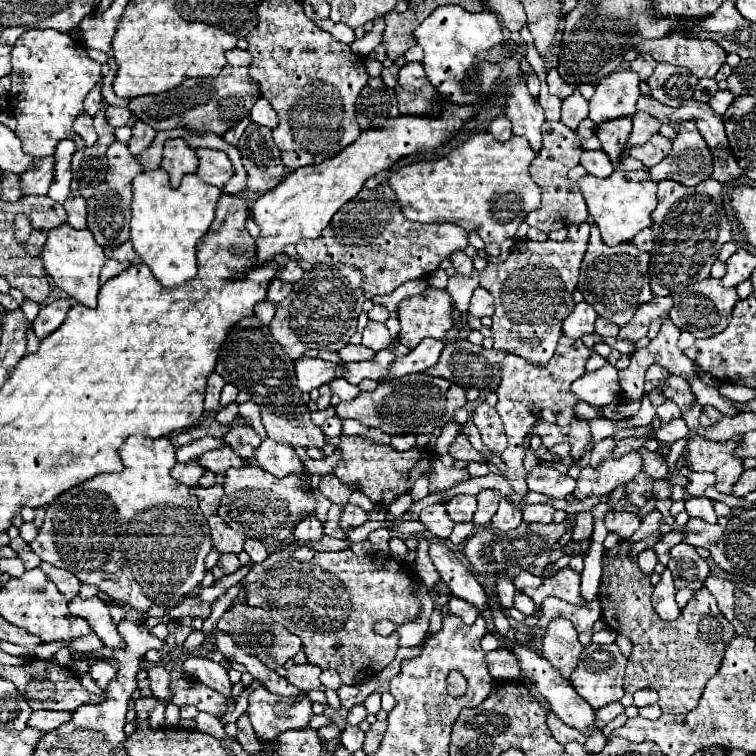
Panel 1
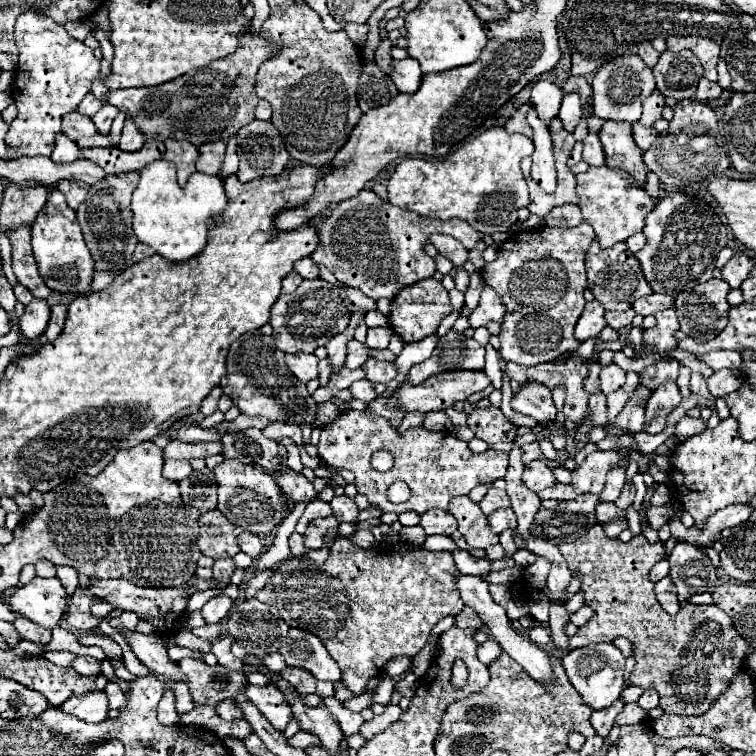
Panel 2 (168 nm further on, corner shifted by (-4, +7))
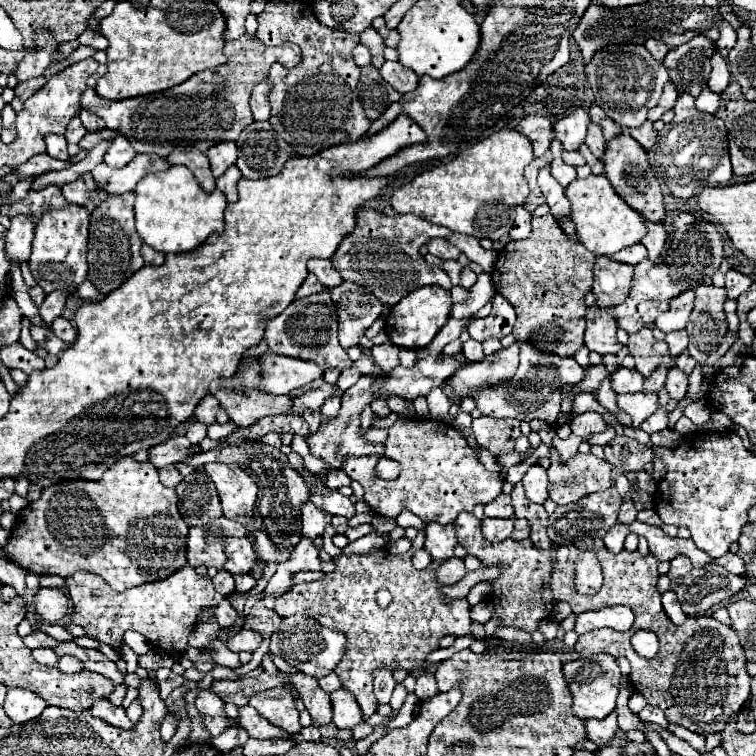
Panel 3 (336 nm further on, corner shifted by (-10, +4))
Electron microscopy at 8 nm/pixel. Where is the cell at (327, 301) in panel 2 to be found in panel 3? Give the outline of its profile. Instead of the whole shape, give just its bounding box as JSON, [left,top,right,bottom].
[264,288,352,372]

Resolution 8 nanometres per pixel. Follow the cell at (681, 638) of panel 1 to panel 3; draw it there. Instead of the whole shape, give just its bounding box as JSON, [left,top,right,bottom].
[552,544,750,736]

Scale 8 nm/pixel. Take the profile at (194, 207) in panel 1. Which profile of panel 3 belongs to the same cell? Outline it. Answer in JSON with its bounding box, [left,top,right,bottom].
[134,166,226,254]

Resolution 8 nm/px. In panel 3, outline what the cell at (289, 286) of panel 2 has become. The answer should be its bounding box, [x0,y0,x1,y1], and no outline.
[296,274,324,298]

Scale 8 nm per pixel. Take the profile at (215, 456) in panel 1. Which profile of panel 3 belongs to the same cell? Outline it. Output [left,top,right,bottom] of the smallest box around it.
[148,436,192,468]

